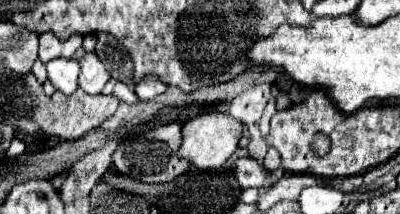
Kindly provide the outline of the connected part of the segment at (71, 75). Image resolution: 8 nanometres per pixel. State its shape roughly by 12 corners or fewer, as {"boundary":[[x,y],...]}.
{"boundary":[[52,59],[50,83],[64,95],[78,89],[80,65],[74,59]]}

